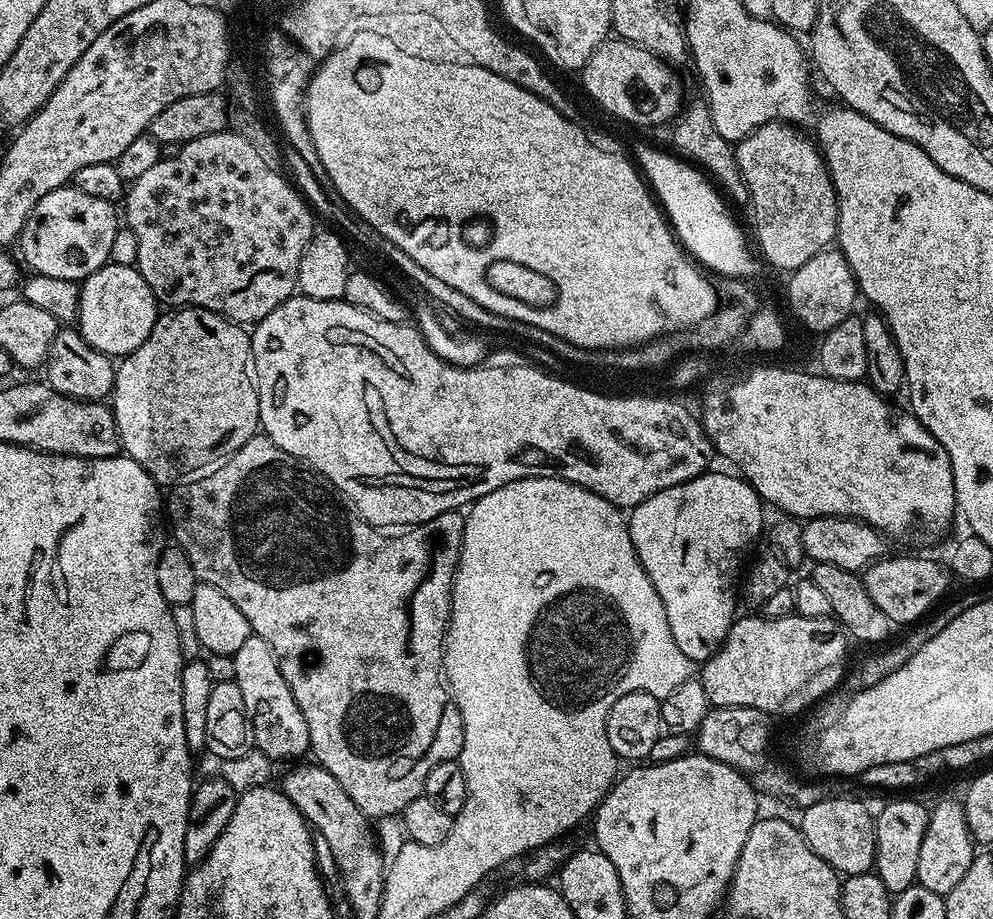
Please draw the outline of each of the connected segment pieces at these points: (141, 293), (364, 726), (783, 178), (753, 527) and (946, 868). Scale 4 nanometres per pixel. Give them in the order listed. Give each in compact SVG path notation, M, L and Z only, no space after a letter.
M111 262L103 264L79 287L80 304L75 323L82 339L94 346L94 350L109 358L123 358L138 350L138 346L150 338L150 330L154 330L156 325L158 301L136 267Z
M263 434L252 436L239 450L232 453L231 456L221 459L215 466L193 475L191 478L184 478L179 482L173 483L171 488L172 493L169 496L167 493L166 496L166 520L170 525L171 535L172 532L176 535L175 543L186 554L186 558L190 558L190 566L194 566L194 574L196 575L197 581L201 584L218 586L218 590L222 590L222 594L226 594L226 598L230 598L230 602L234 602L234 606L238 606L238 610L242 610L242 614L246 614L246 622L250 622L253 633L261 636L270 646L270 650L278 662L278 670L282 670L282 678L286 678L286 686L290 686L290 694L294 694L294 702L298 702L298 706L302 710L302 718L306 718L306 726L310 730L310 752L311 755L316 755L313 756L315 763L319 764L321 768L325 768L330 774L334 774L334 778L338 778L338 786L342 786L342 790L346 790L346 794L350 794L354 806L358 806L358 810L362 810L365 816L369 818L375 818L375 816L399 817L407 804L413 802L413 800L423 793L426 774L430 774L430 770L434 770L434 766L438 766L438 762L457 759L462 750L462 742L464 741L462 714L458 710L458 706L453 702L452 694L448 691L447 683L442 675L444 638L448 630L448 618L452 614L452 581L456 578L456 566L460 562L460 547L462 546L462 537L464 536L464 516L456 510L443 512L442 514L438 514L438 518L434 518L430 522L405 527L395 534L389 534L387 531L373 528L372 525L365 522L359 515L349 511L345 501L341 499L330 481L324 479L319 472L315 472L313 468L308 467L308 465L302 463L298 458L286 454L286 450L282 450L269 436Z
M775 120L769 124L763 124L749 132L748 136L739 141L735 145L734 151L736 154L736 161L742 170L742 178L748 187L748 200L752 204L752 216L756 219L756 240L760 243L759 255L763 257L769 265L773 264L776 268L788 268L787 270L795 270L798 266L802 266L806 262L810 262L810 258L814 258L814 254L823 252L825 248L829 247L836 240L836 219L838 218L839 203L836 199L836 191L832 185L832 179L828 173L828 167L824 161L823 154L811 135L803 136L801 129L797 125L787 123L783 120Z
M709 470L678 486L658 490L631 509L627 517L628 533L634 542L634 550L650 582L654 582L658 598L662 598L662 606L666 608L666 622L670 622L670 634L674 634L678 650L682 650L682 654L686 654L686 658L694 662L710 659L720 649L726 634L732 629L732 622L738 616L738 588L732 583L740 572L740 559L743 558L744 551L759 536L761 539L762 529L765 527L765 509L762 507L760 495L752 489L751 484L731 471L716 471Z
M959 799L940 800L936 805L933 803L928 814L926 834L922 838L922 851L918 854L916 883L945 897L950 890L954 890L954 886L958 886L958 882L962 882L962 874L970 870L973 855L974 841L966 826L963 803Z

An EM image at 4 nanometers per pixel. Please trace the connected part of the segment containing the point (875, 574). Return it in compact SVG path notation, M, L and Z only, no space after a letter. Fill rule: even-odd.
M890 556L881 558L864 569L862 579L866 594L870 594L878 610L882 610L882 614L886 614L893 625L915 625L921 618L927 617L927 612L943 598L948 580L950 581L950 573L941 561L939 564L938 561L927 560L924 556Z

